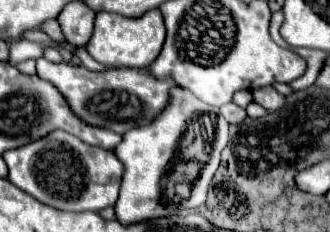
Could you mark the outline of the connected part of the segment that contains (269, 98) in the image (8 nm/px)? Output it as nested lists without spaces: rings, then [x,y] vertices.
[[[262,87],[262,89],[254,89],[254,101],[260,103],[268,111],[276,111],[276,109],[282,107],[284,95],[274,91],[272,87]]]

